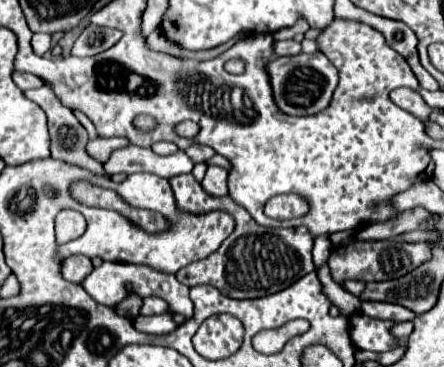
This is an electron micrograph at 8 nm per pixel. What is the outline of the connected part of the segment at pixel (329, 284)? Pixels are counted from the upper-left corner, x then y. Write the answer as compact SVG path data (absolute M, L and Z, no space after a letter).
M327 263L321 265L321 267L317 269L317 275L319 275L319 281L323 283L323 289L325 289L328 299L333 301L333 305L337 305L337 307L341 309L341 315L349 317L351 311L361 309L361 301L359 301L359 297L351 295L343 285L333 283L333 279L331 279L331 275L329 275L329 267L327 267Z

